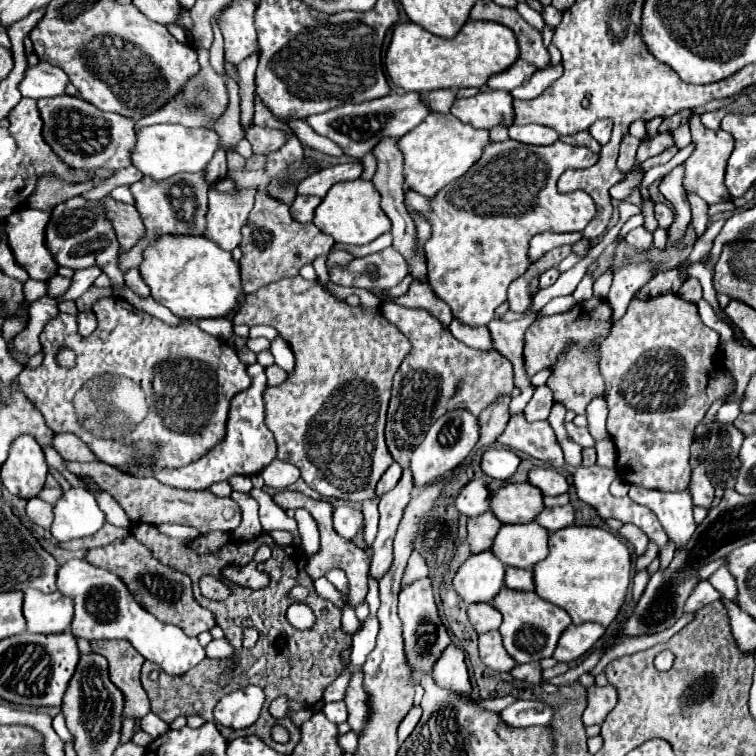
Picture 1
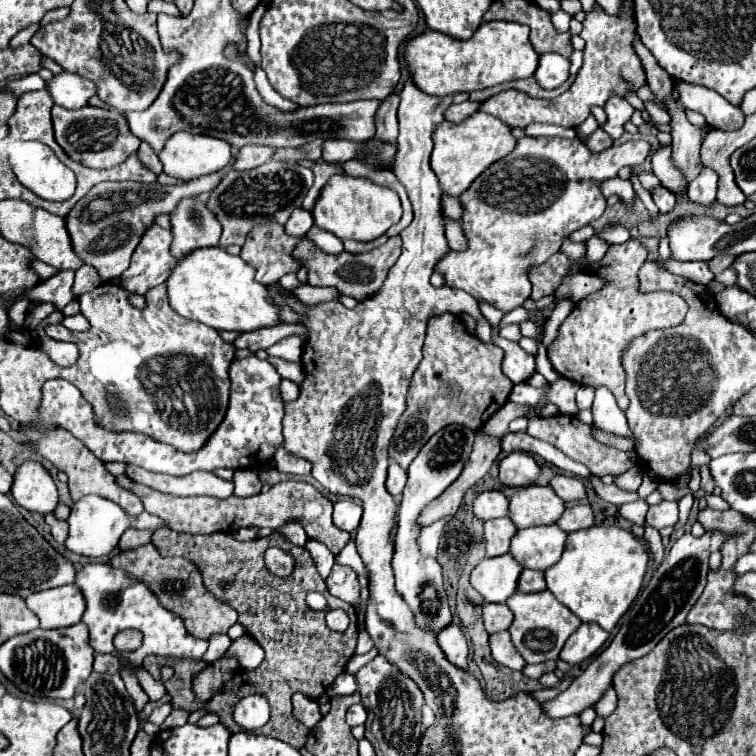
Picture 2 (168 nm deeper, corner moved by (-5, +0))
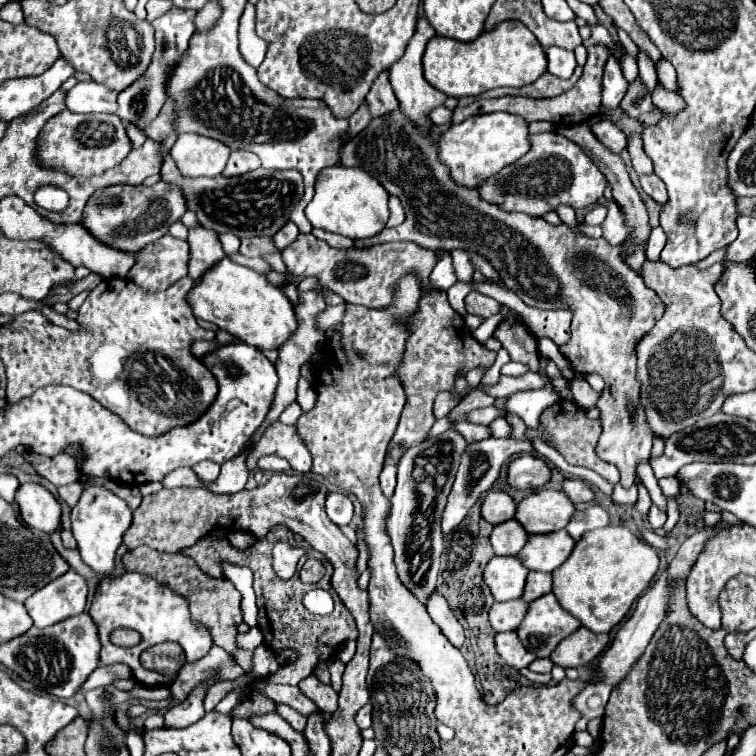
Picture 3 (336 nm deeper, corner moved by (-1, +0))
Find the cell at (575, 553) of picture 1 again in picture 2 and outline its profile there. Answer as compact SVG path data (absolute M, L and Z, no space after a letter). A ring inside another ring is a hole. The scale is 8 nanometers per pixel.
M593 526L569 534L569 546L557 566L545 570L547 588L581 622L597 622L611 632L637 598L649 564L649 552L631 532L615 526Z

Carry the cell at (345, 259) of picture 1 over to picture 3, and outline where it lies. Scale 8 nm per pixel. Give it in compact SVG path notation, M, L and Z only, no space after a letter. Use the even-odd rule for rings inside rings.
M397 110L385 118L371 120L365 130L341 148L341 166L359 166L367 170L389 194L399 196L407 212L407 220L401 226L385 228L369 240L355 240L353 246L365 248L391 240L409 240L429 250L461 248L477 252L493 264L503 284L527 306L545 310L571 308L571 338L567 344L559 346L559 352L571 362L577 374L599 374L605 380L605 388L596 404L603 426L597 454L613 462L621 472L619 484L631 488L635 466L639 460L649 458L653 444L653 432L639 404L635 346L655 326L661 314L665 314L665 304L627 264L627 242L613 246L605 238L593 240L583 234L575 236L565 224L551 226L543 218L503 212L479 200L477 188L455 184L449 178L449 170L437 160L433 138L439 136L441 128L433 126L427 136L417 132L419 130Z

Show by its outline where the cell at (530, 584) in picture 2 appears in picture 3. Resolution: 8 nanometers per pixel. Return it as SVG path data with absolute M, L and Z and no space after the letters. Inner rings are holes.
M529 572L525 590L523 590L523 600L533 602L535 598L551 592L551 574L545 572Z

